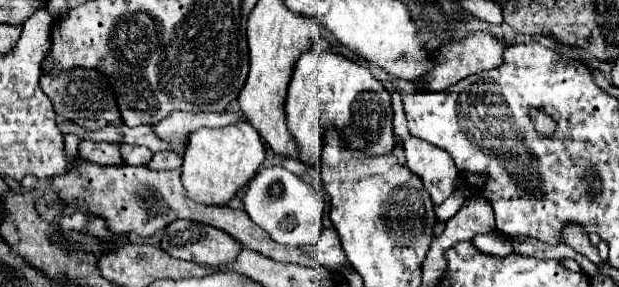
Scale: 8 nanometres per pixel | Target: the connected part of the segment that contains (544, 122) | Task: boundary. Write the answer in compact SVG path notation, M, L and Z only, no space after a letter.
M533 110L533 112L531 112L531 118L533 118L535 128L537 128L537 132L539 132L539 134L545 134L545 136L553 134L553 130L555 130L555 122L553 122L547 114Z

